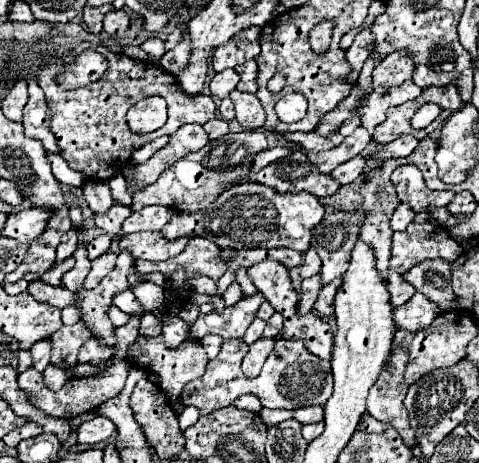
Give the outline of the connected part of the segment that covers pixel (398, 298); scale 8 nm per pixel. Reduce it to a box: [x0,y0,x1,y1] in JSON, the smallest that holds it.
[387,271,415,305]

